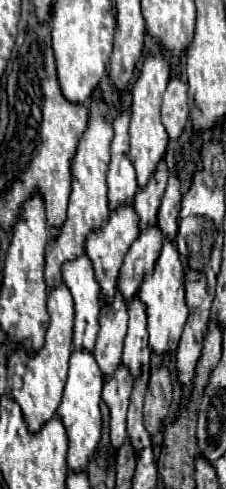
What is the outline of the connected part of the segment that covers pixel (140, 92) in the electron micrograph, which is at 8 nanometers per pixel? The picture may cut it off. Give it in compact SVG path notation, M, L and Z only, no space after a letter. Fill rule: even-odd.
M150 56L144 60L140 78L134 82L132 88L132 118L130 118L130 162L136 168L136 180L138 188L144 188L152 174L156 172L156 166L160 160L164 160L166 146L168 146L168 134L160 122L160 104L162 104L162 94L168 86L170 80L170 68L168 62L162 56Z

